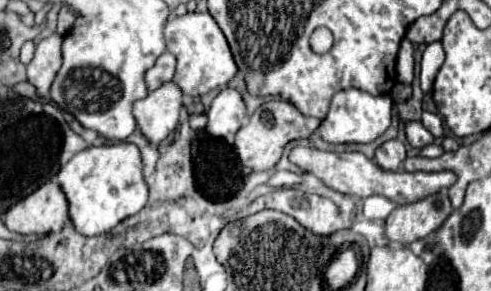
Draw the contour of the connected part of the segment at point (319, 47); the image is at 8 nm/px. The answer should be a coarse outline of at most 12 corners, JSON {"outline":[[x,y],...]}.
{"outline":[[316,28],[310,40],[314,52],[322,54],[332,48],[332,32]]}

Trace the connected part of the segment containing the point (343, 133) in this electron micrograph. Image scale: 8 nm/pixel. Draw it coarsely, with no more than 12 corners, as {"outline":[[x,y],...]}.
{"outline":[[358,88],[332,96],[318,130],[332,144],[374,142],[392,98]]}

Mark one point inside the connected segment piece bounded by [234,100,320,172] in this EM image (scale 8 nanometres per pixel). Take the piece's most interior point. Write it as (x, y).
(259, 144)

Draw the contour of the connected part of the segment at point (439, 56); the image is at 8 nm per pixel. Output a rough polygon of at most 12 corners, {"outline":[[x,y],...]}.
{"outline":[[440,42],[426,46],[422,54],[420,88],[424,94],[432,90],[434,76],[444,62]]}

